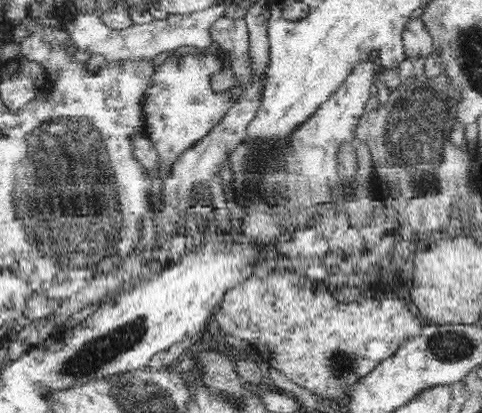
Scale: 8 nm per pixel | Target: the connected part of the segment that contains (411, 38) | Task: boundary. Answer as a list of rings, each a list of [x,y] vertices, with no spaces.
[[[421,16],[409,20],[402,35],[408,58],[427,59],[434,51],[434,41]]]

